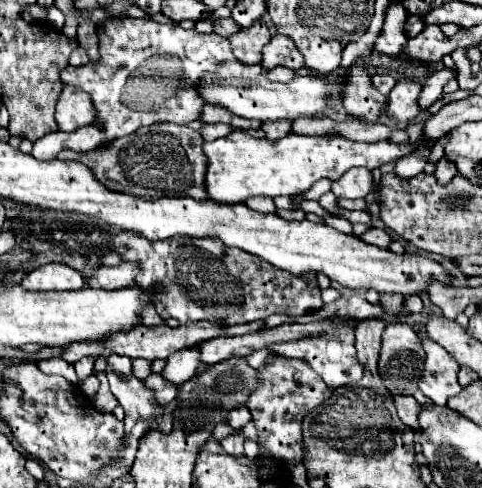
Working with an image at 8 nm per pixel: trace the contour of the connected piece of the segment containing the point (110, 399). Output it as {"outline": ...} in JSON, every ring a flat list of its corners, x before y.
{"outline":[[95,372,95,376,101,380,101,386,93,398,93,404,99,412,113,412,115,406,117,406,117,400,115,396,109,392,109,384,107,384,107,378,105,378,105,372]]}

